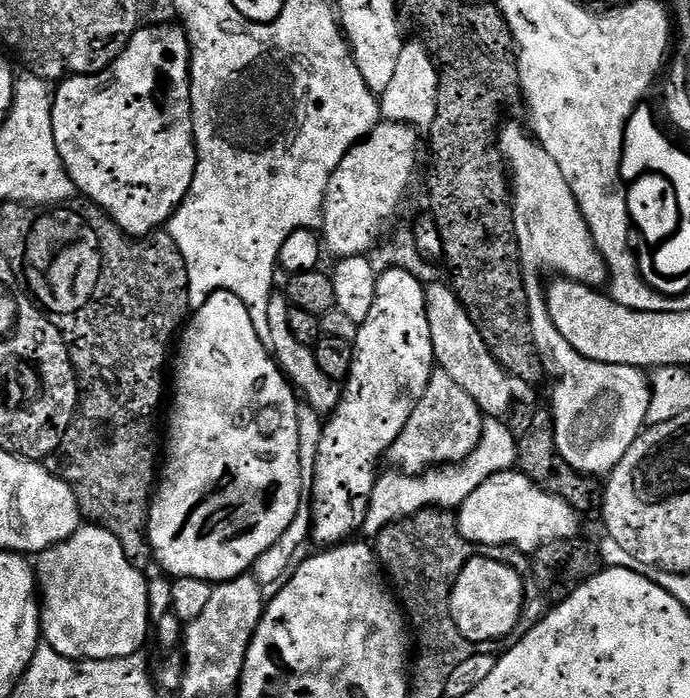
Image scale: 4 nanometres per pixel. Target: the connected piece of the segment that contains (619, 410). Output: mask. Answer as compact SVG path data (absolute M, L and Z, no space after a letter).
M507 124L499 129L498 147L510 173L512 227L520 246L523 271L528 273L524 285L528 291L532 340L545 373L556 379L550 405L556 449L575 472L589 478L604 478L622 462L626 450L634 446L648 424L652 386L649 377L639 368L594 362L578 354L554 326L548 313L545 285L540 285L539 278L531 276L531 272L545 268L556 272L552 274L589 286L600 286L604 279L609 279L610 273L570 190L570 182L566 182L566 174L558 170L558 162L546 154L540 141L530 135L525 125L524 129L520 124Z

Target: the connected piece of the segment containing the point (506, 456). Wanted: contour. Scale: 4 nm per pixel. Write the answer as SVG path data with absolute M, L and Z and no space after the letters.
M488 418L484 422L484 433L475 450L468 456L463 464L455 466L440 466L435 470L429 470L423 475L409 476L407 474L392 474L396 476L381 475L377 479L372 495L368 497L368 513L364 519L363 531L369 532L372 538L380 535L387 524L397 524L408 516L418 514L427 508L443 508L445 510L459 509L486 478L490 478L499 472L507 472L517 467L516 441L510 429L504 425L500 418Z

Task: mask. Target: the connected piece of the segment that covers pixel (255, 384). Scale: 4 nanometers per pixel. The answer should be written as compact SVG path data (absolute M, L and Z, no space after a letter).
M216 292L206 306L191 313L178 336L178 347L174 352L174 368L176 364L176 393L172 396L172 413L168 416L168 461L163 461L162 471L158 476L158 487L150 505L146 521L146 533L152 548L156 551L156 560L169 572L172 578L223 582L236 580L240 576L251 573L262 554L266 554L272 546L286 534L286 526L294 522L294 514L302 506L300 491L305 491L306 482L300 473L300 455L298 454L298 396L289 379L280 370L269 345L258 334L254 322L250 318L250 310L233 292Z

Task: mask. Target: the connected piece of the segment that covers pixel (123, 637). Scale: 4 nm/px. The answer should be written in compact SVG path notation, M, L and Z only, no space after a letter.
M82 526L70 539L35 557L36 579L42 589L40 631L43 643L71 660L122 660L137 655L150 632L150 588L134 566L115 531L103 526Z

